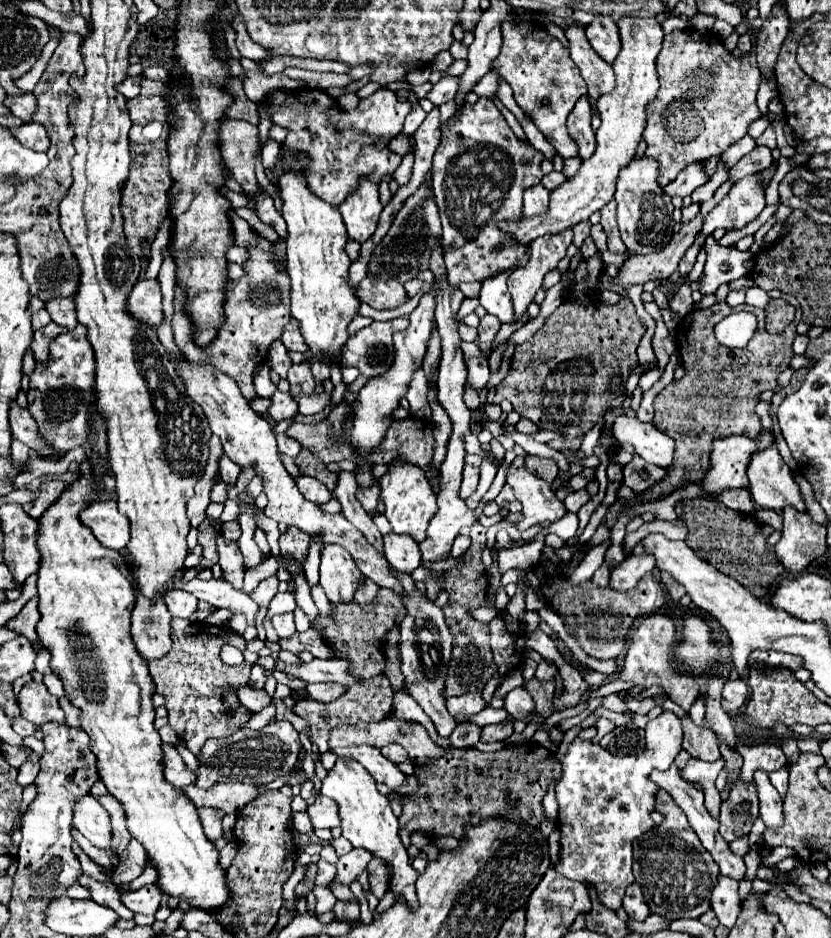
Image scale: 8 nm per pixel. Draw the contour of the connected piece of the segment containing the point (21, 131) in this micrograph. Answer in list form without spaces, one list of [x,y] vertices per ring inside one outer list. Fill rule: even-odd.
[[[25,123],[17,129],[11,129],[11,133],[29,149],[33,151],[41,151],[45,153],[49,149],[49,137],[47,137],[47,131],[43,125],[39,123]]]

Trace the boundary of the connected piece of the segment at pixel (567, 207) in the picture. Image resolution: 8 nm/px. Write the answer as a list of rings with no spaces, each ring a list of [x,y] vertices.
[[[625,17],[617,21],[621,31],[621,53],[613,63],[615,71],[615,89],[601,95],[597,99],[597,111],[601,117],[601,125],[597,129],[597,149],[595,153],[585,159],[579,171],[561,183],[549,195],[549,209],[537,217],[521,217],[521,221],[501,221],[501,231],[519,245],[529,245],[533,239],[541,235],[559,233],[567,227],[573,227],[595,211],[599,211],[605,203],[609,203],[615,195],[615,183],[619,169],[625,167],[637,151],[639,139],[645,129],[645,107],[649,101],[655,99],[659,81],[655,71],[655,57],[661,51],[663,43],[663,29],[657,19],[635,19]]]

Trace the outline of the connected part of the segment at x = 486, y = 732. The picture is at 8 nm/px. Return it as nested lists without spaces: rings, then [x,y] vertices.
[[[497,723],[497,725],[487,725],[481,731],[481,741],[483,743],[493,743],[493,741],[505,741],[513,733],[513,723]]]

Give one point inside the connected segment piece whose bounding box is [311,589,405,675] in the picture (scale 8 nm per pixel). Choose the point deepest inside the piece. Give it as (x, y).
(356, 635)

